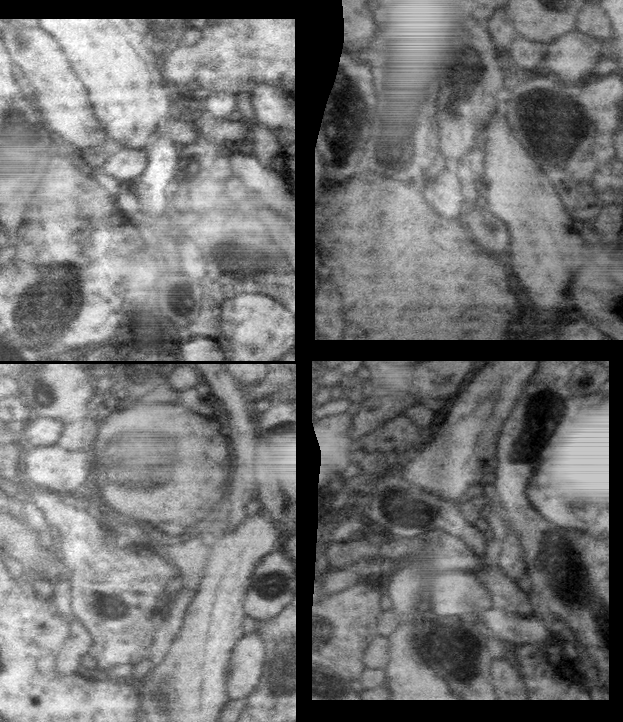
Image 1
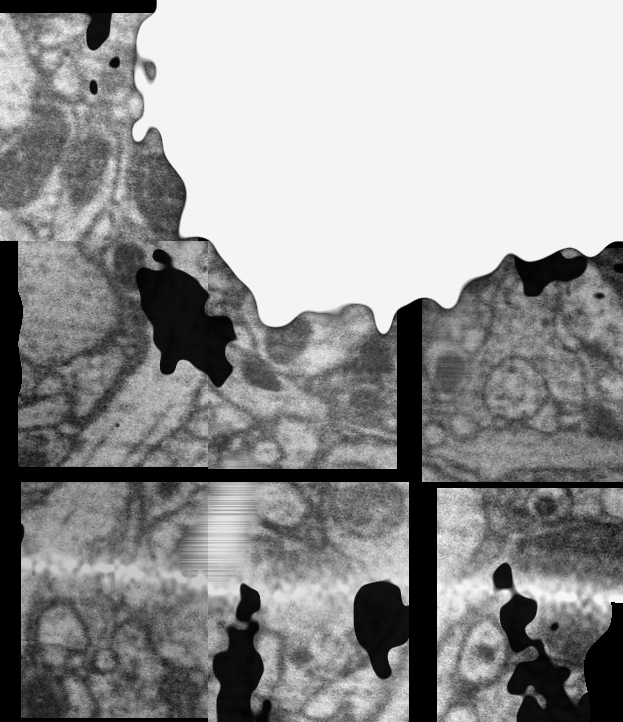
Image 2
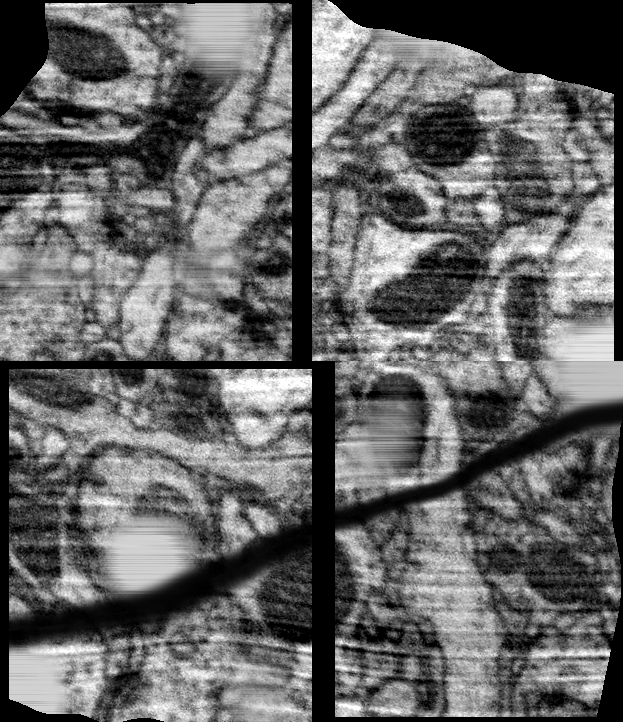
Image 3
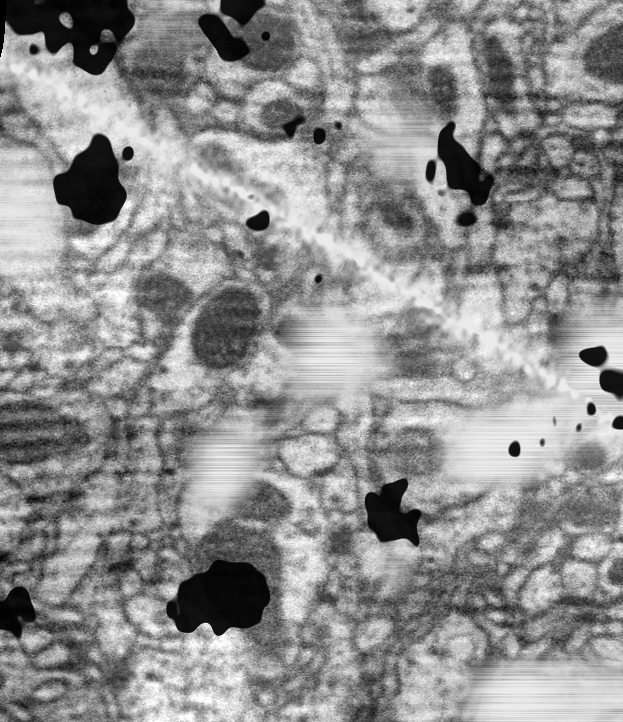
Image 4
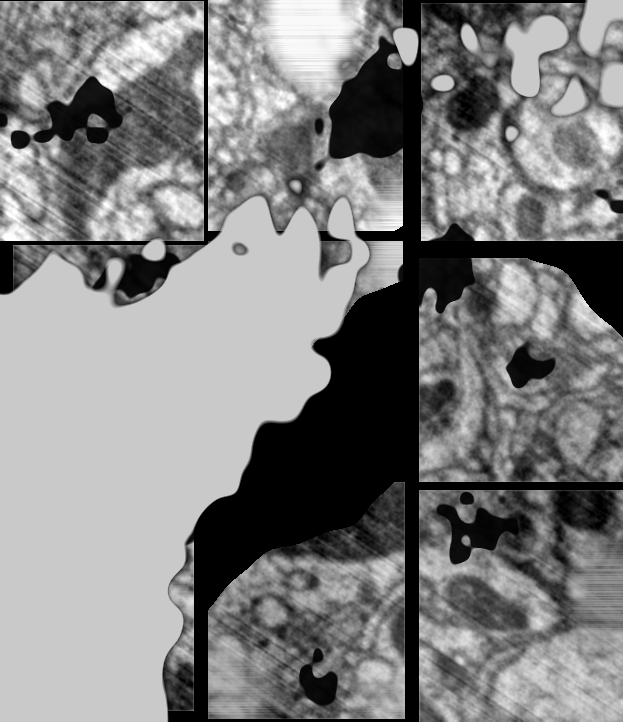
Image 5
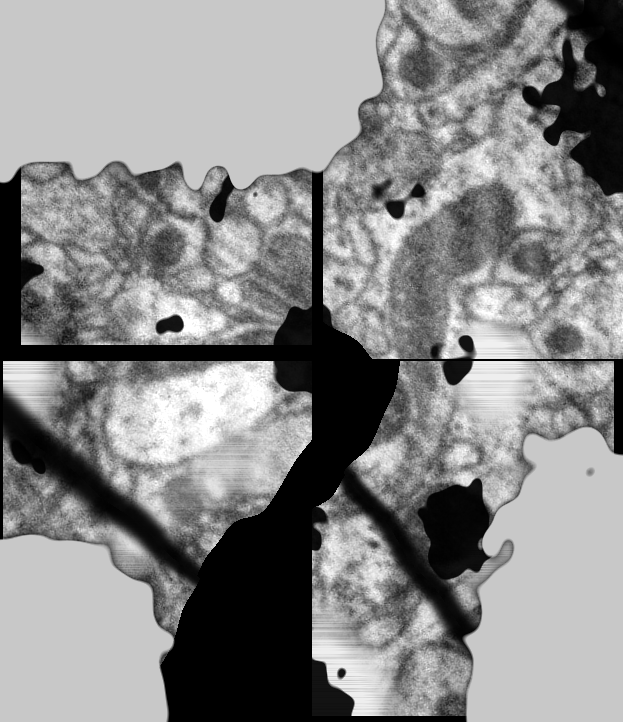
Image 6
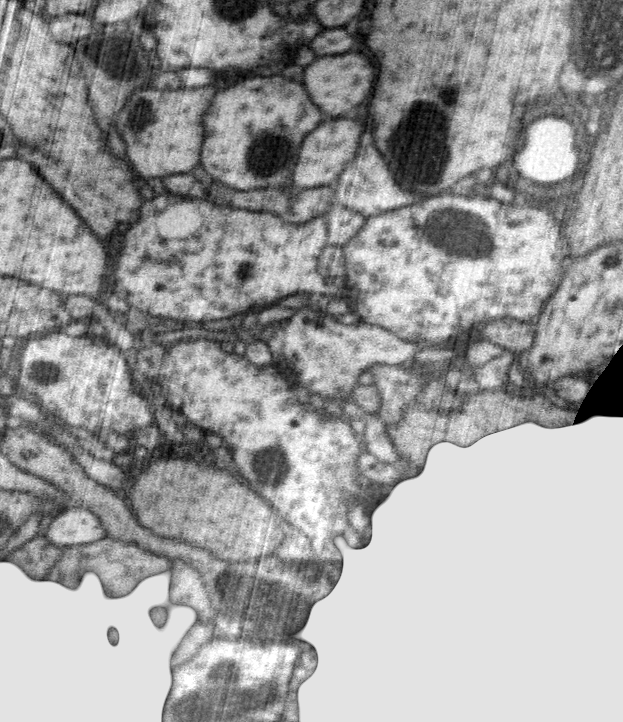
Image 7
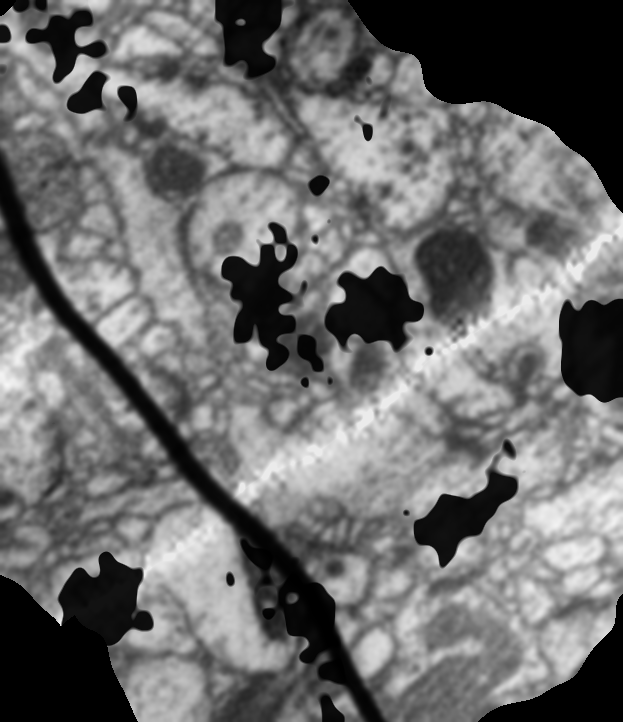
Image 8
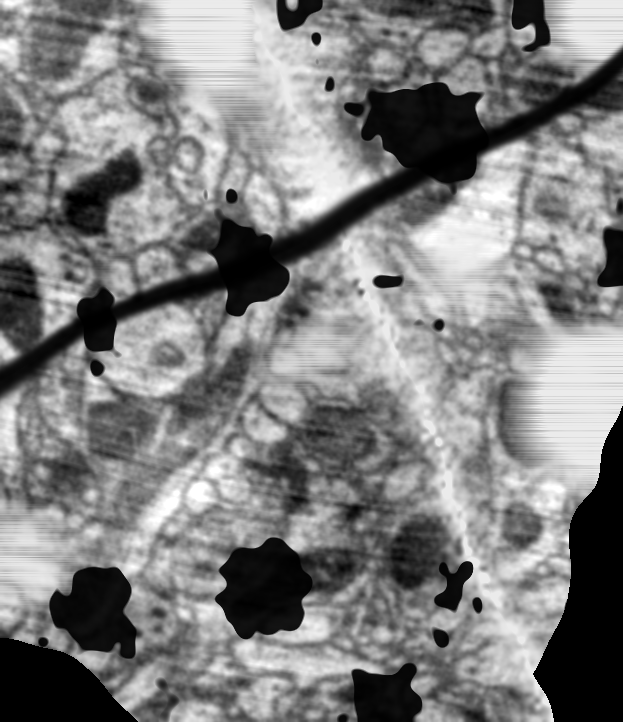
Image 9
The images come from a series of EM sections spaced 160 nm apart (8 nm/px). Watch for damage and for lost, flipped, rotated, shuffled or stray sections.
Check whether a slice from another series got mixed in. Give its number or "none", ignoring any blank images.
7

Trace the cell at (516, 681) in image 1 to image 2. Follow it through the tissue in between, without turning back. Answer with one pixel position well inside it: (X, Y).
(81, 708)

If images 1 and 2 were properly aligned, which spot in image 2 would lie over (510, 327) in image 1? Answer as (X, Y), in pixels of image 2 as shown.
(139, 356)

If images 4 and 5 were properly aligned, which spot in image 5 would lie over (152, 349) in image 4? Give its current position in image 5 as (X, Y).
(386, 31)

